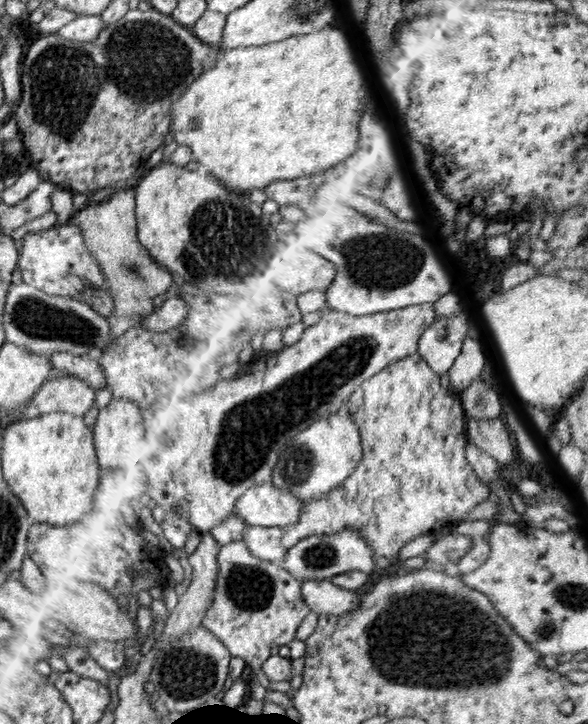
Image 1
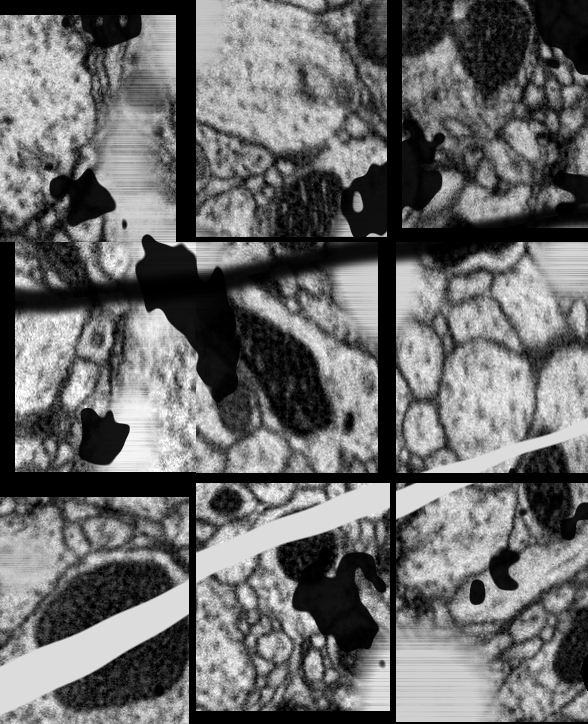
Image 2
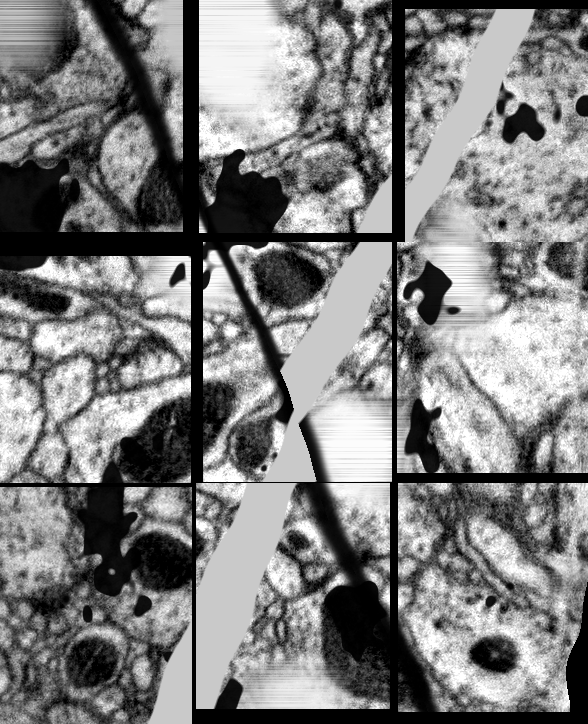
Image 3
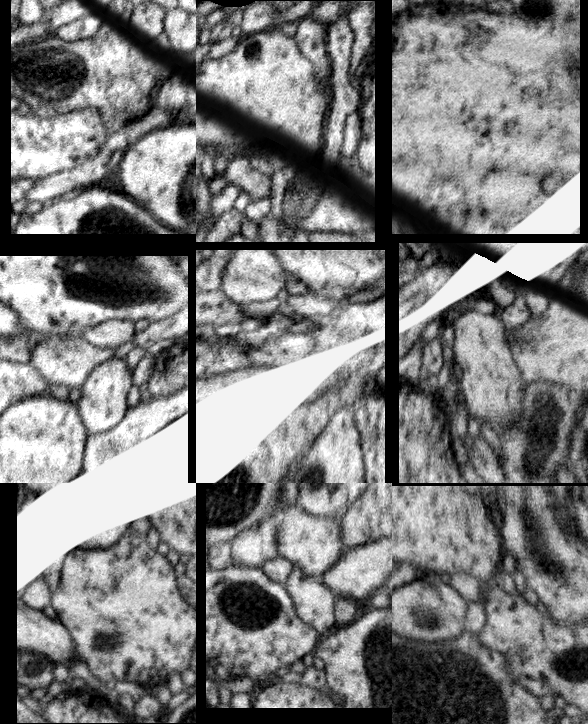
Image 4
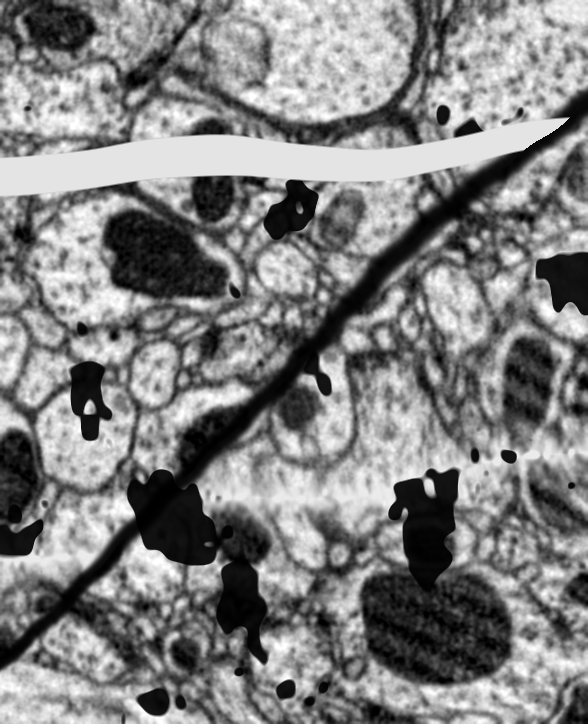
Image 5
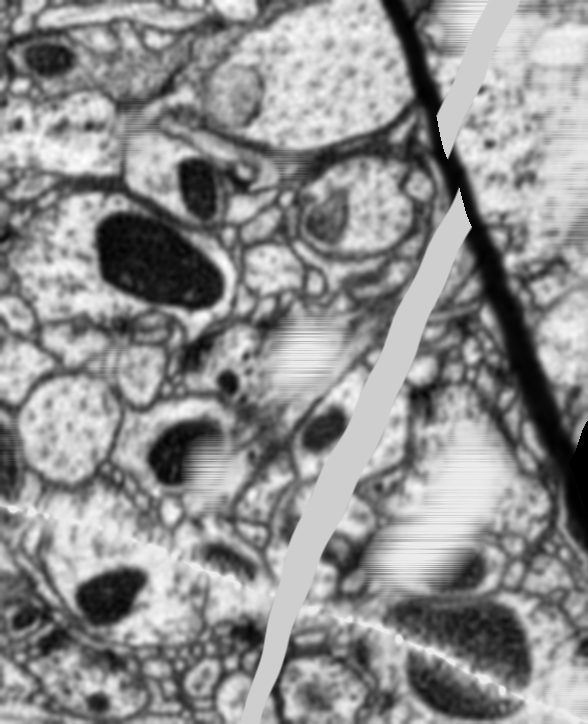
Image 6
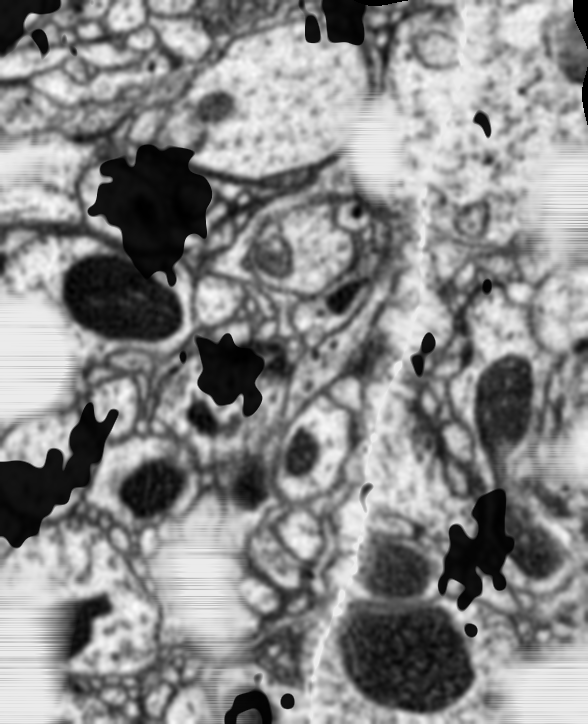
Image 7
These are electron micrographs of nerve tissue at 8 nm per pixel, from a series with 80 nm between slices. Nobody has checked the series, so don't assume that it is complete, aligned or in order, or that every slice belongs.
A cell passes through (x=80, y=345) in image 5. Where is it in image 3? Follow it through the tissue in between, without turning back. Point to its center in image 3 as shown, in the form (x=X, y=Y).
(x=96, y=335)

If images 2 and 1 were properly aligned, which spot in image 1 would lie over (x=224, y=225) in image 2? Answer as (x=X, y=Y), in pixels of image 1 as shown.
(x=333, y=232)

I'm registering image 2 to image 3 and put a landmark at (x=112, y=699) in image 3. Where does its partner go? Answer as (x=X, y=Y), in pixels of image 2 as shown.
(x=336, y=690)

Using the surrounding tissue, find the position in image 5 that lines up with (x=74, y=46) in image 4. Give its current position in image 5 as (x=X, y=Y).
(x=81, y=1)

